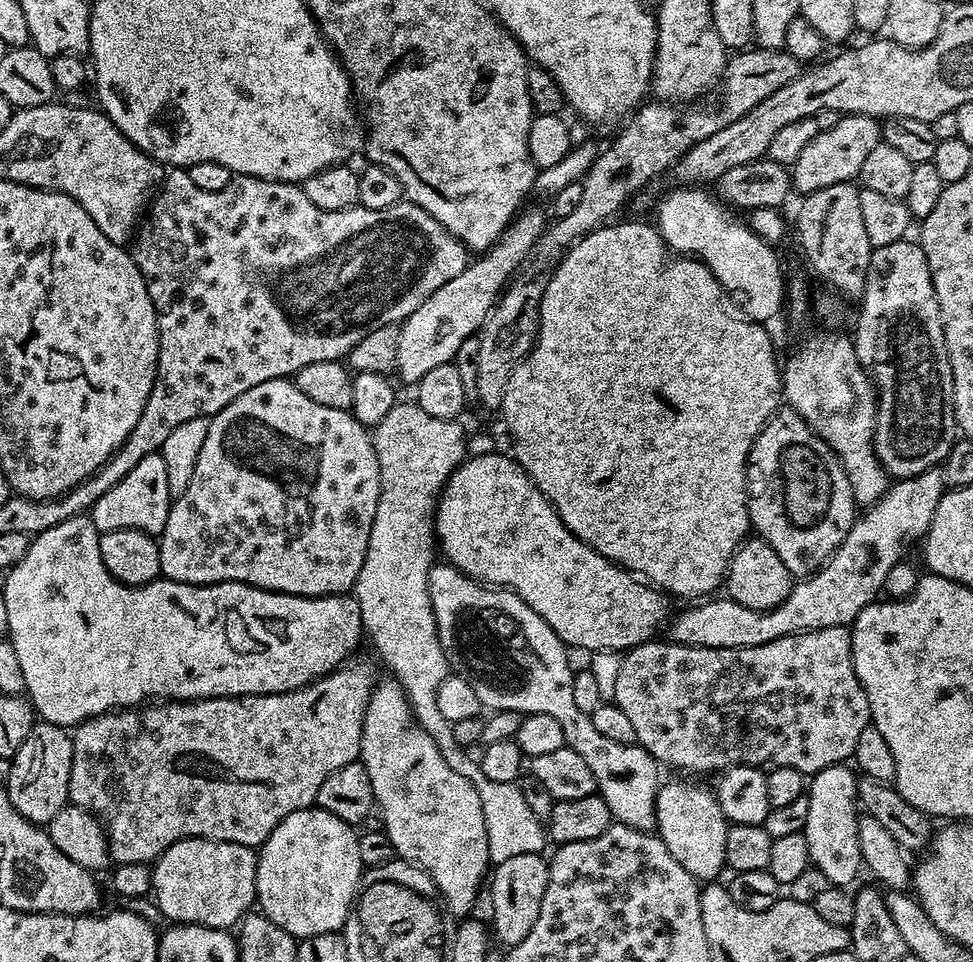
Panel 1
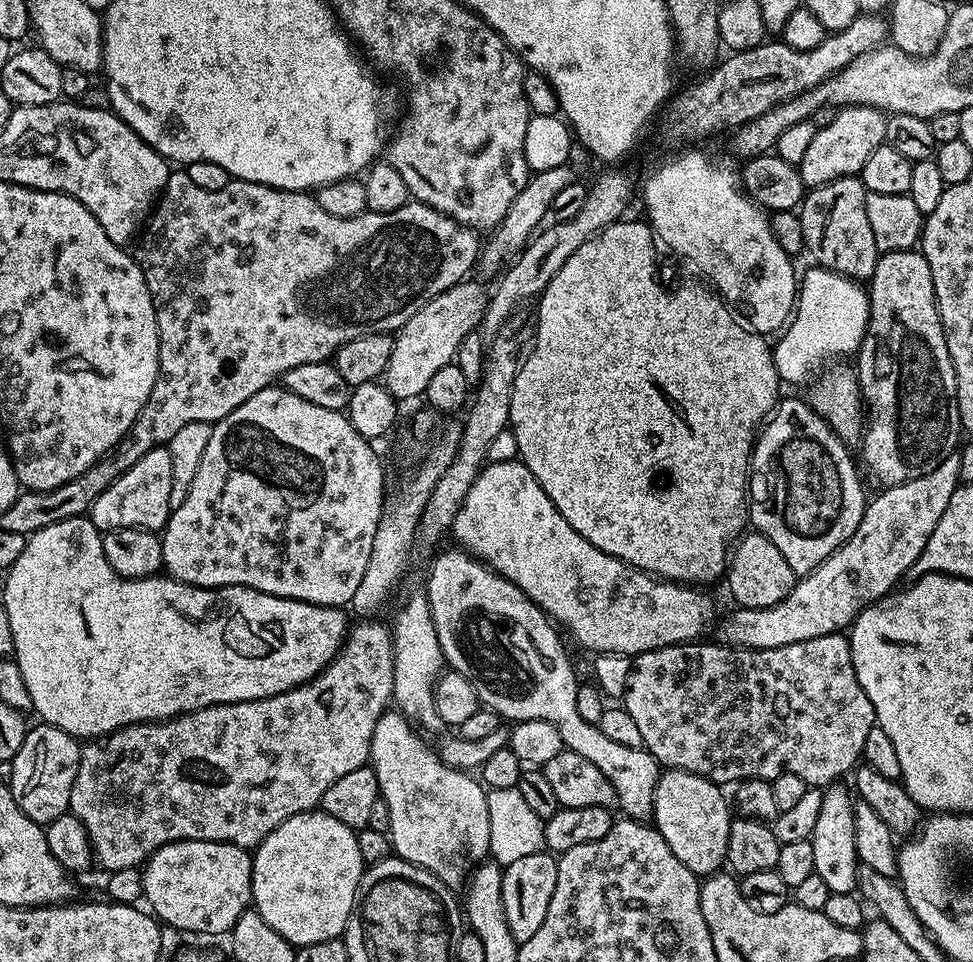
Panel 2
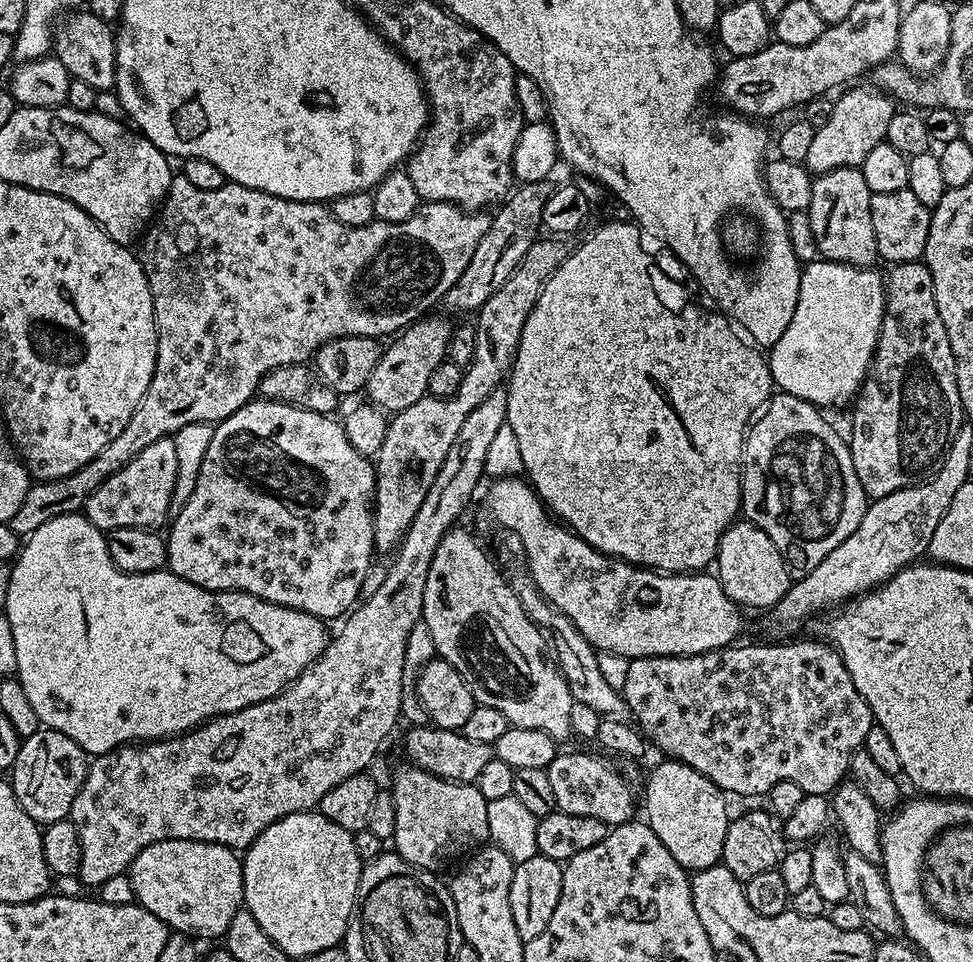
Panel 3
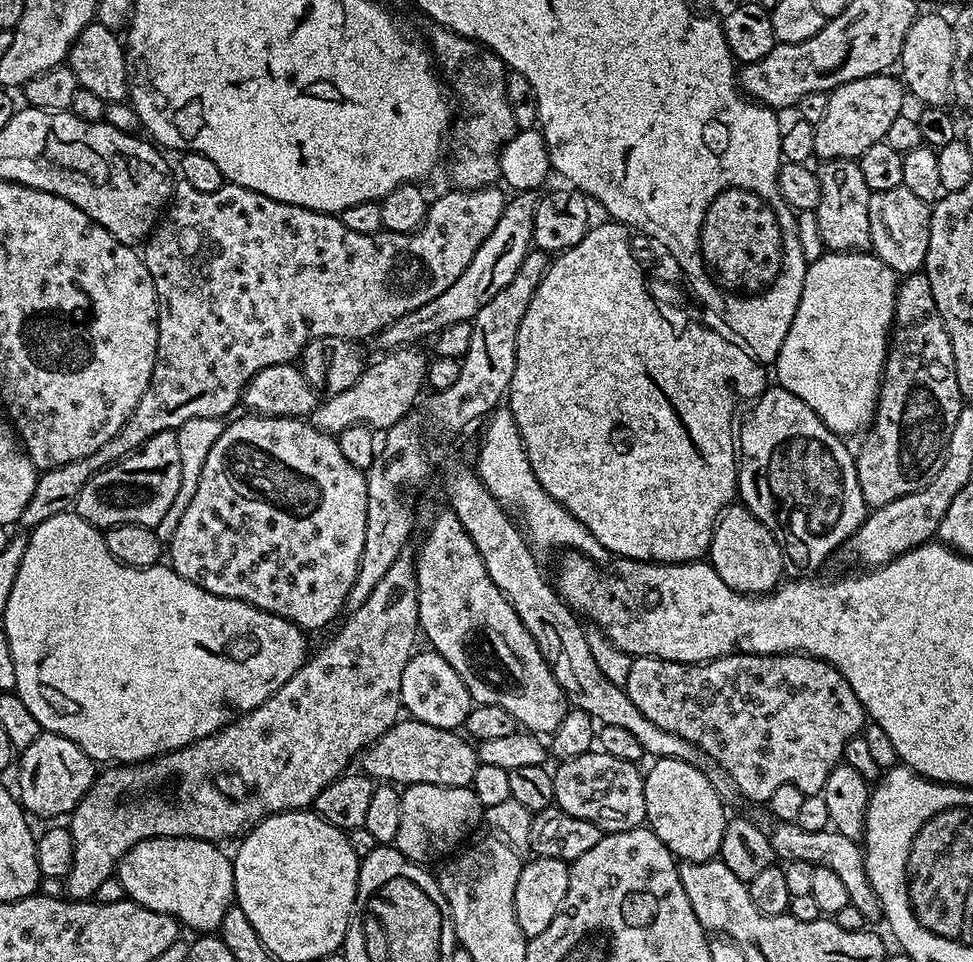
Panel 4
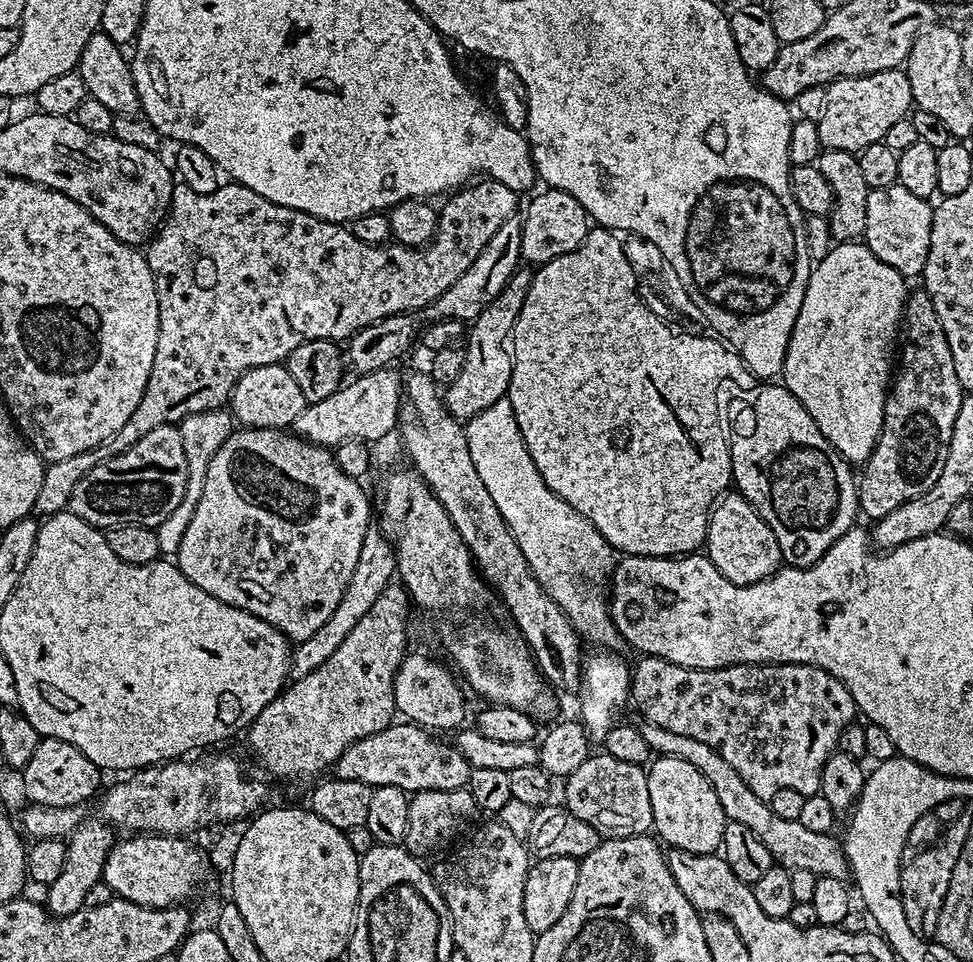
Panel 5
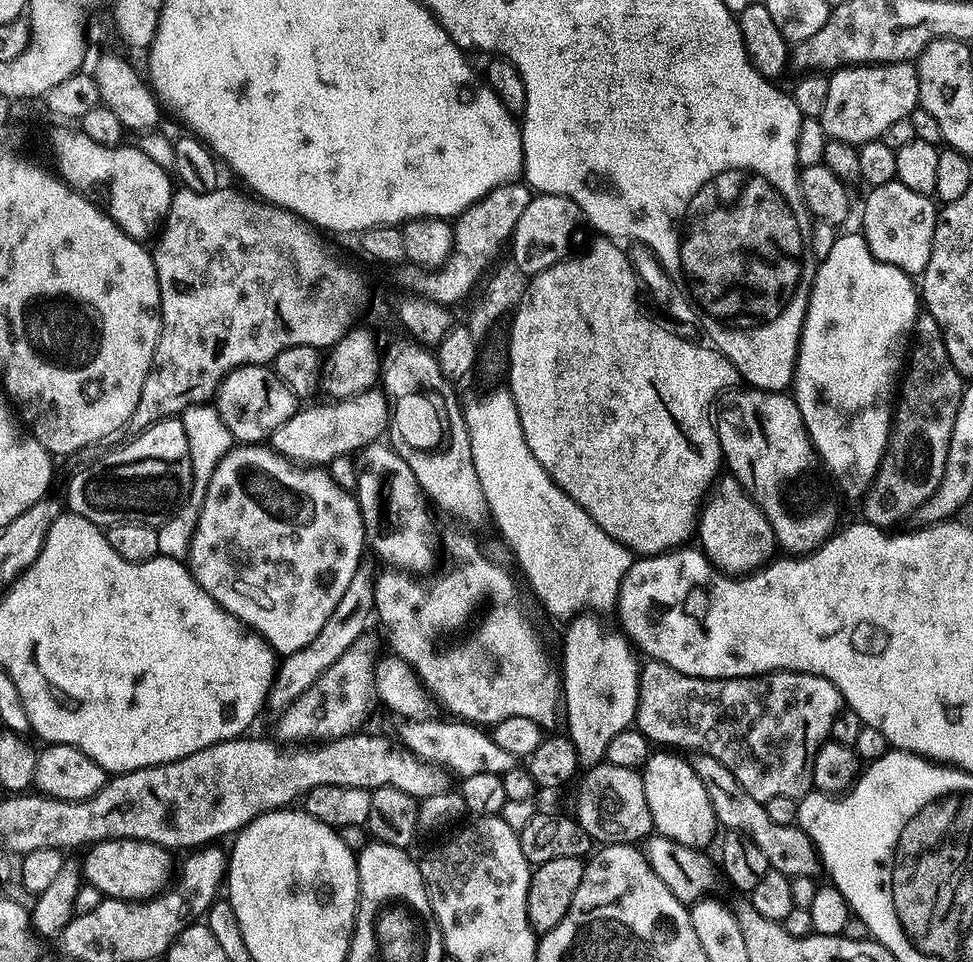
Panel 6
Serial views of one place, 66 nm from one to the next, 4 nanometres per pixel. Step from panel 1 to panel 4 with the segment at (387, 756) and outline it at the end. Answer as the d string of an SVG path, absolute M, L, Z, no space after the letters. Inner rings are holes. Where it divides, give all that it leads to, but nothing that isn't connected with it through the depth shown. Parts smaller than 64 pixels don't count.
M407 785L400 792L400 821L394 847L413 864L431 865L431 860L455 853L469 839L467 836L480 824L480 812L482 813L482 805L471 787Z

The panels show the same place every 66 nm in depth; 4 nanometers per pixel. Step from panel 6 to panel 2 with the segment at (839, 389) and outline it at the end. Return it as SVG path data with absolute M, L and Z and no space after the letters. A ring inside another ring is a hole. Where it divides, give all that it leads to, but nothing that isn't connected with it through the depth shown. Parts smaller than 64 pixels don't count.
M812 266L805 276L803 273L799 277L794 315L779 333L780 341L772 348L774 366L781 381L785 385L807 385L829 362L859 353L868 329L869 314L868 289L861 281L831 272L829 268Z

